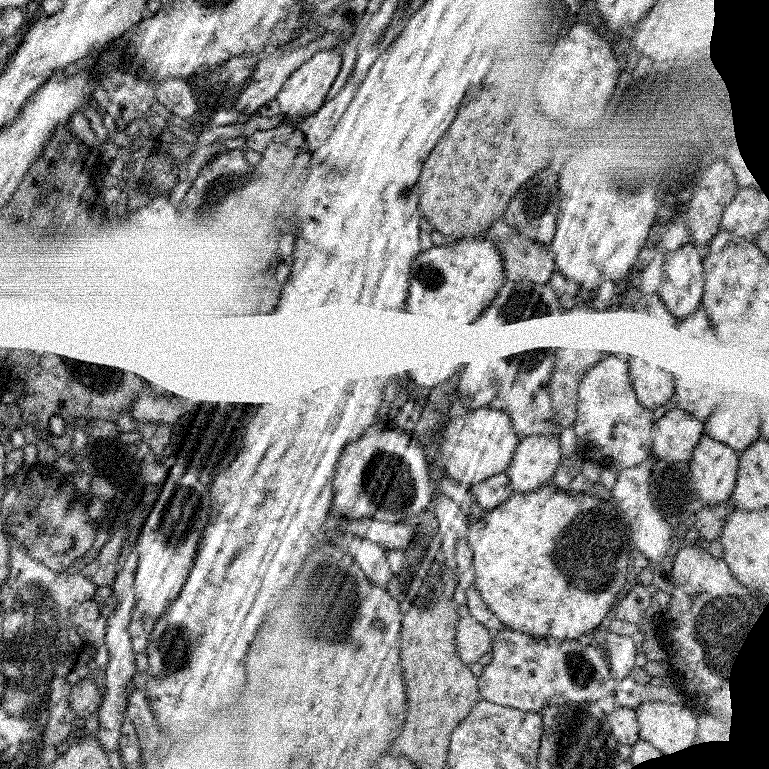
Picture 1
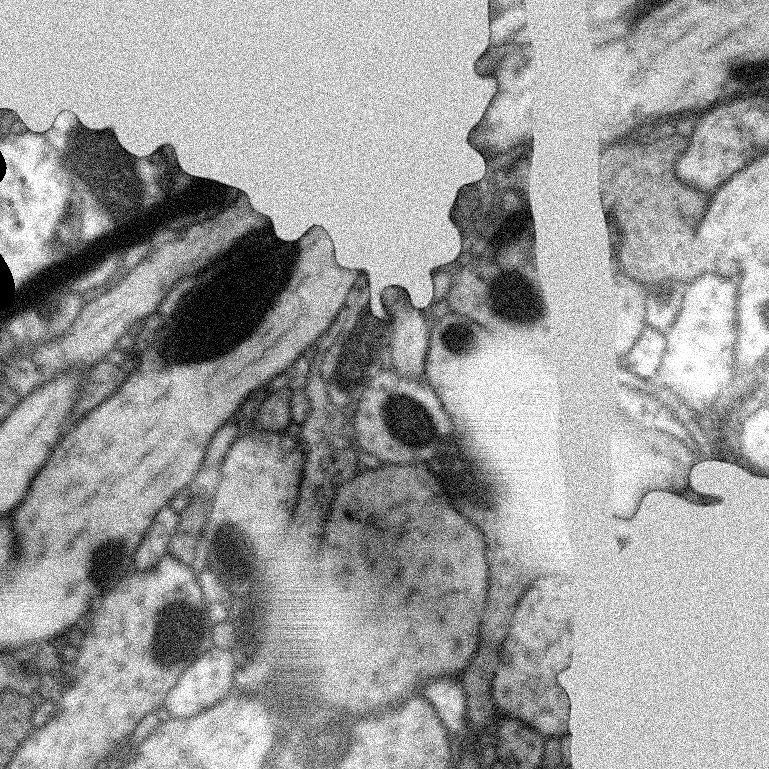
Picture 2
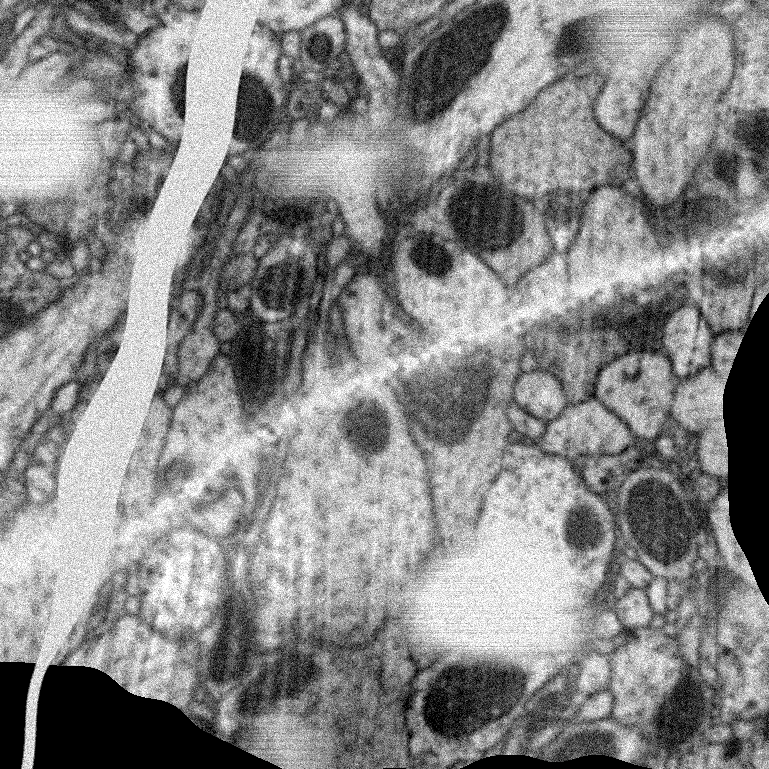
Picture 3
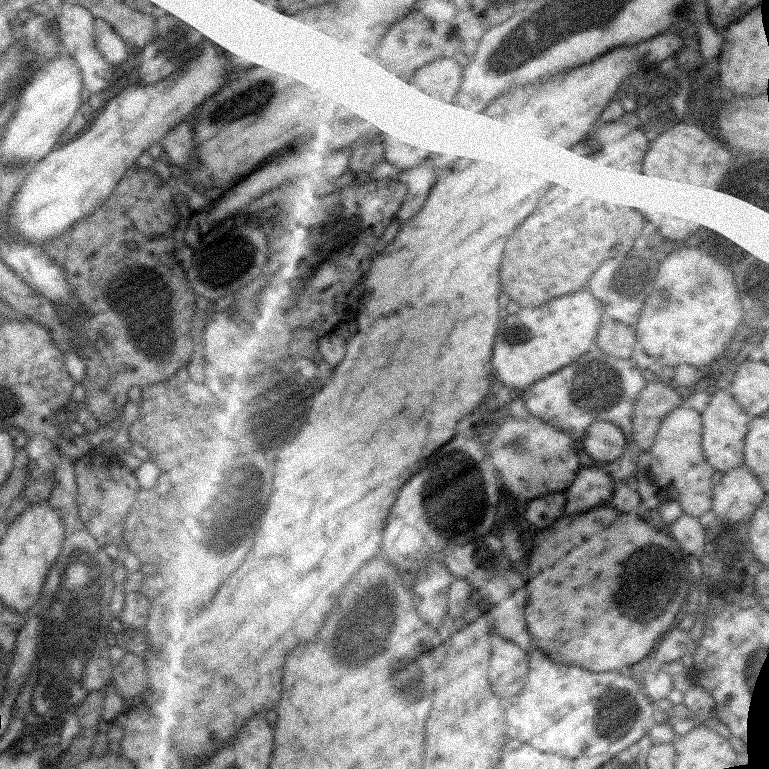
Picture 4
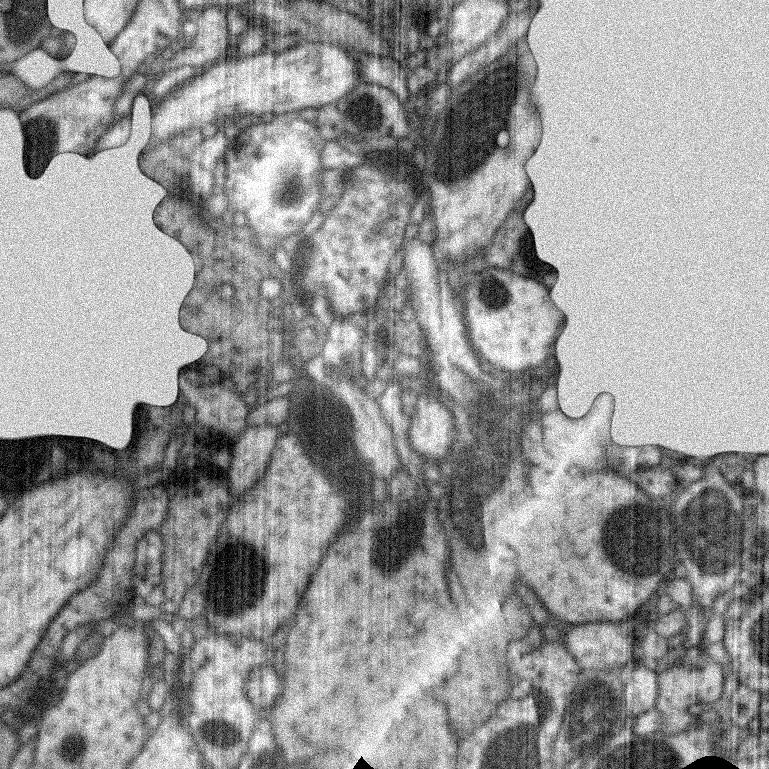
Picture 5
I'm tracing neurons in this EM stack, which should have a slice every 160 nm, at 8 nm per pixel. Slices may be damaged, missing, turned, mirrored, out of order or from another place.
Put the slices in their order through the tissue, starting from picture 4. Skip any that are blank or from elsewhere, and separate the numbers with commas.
4, 1, 5, 3, 2

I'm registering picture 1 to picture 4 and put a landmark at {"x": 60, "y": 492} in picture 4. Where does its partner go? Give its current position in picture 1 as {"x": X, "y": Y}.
{"x": 1, "y": 522}

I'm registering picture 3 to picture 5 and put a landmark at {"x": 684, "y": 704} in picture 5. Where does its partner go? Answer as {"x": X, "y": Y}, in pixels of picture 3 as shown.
{"x": 649, "y": 690}

